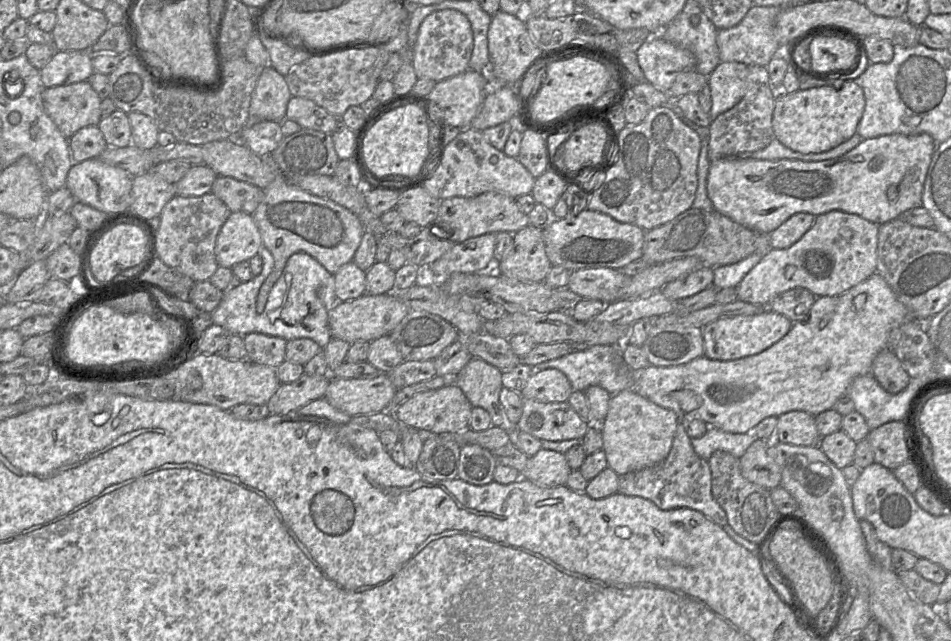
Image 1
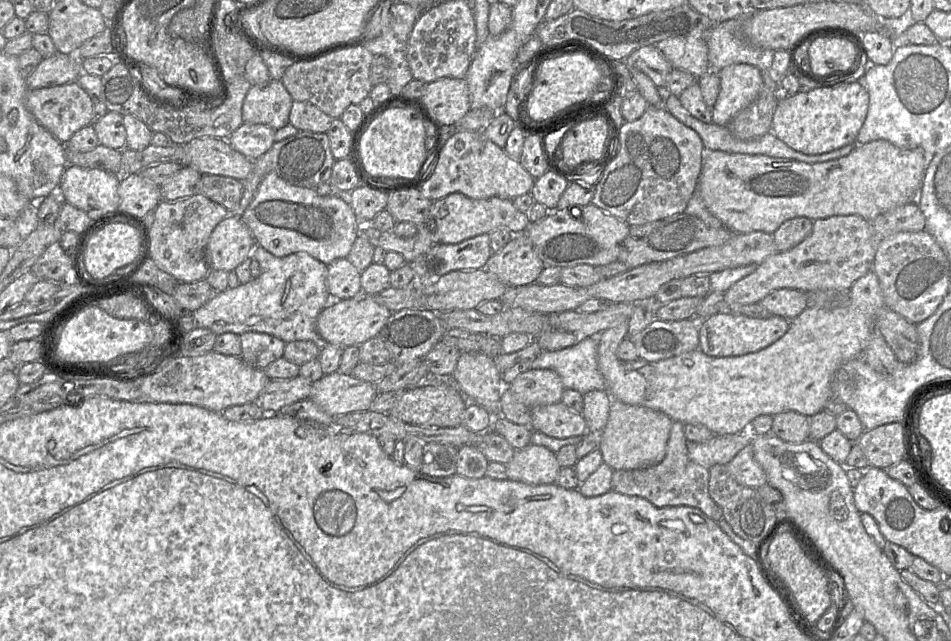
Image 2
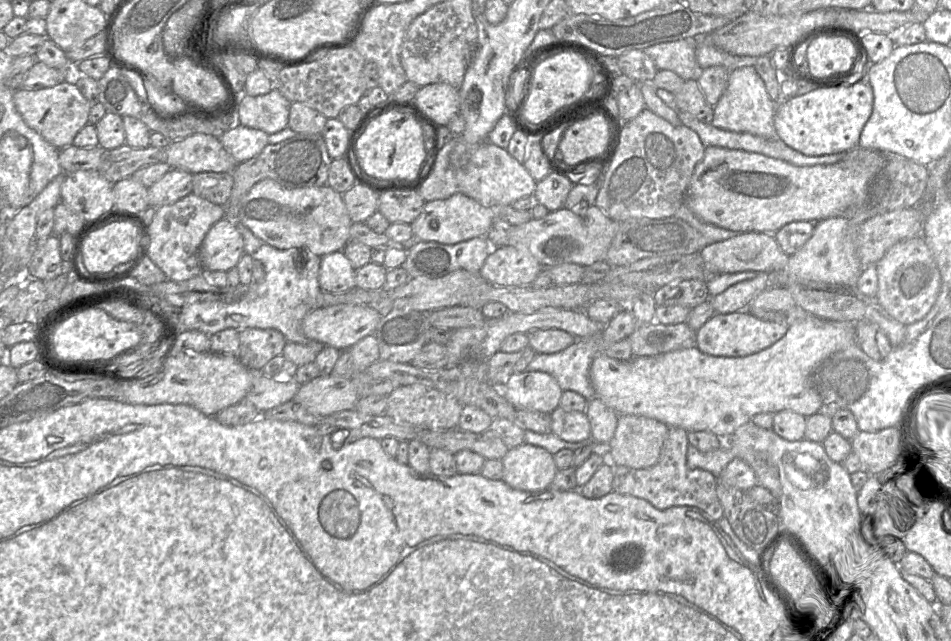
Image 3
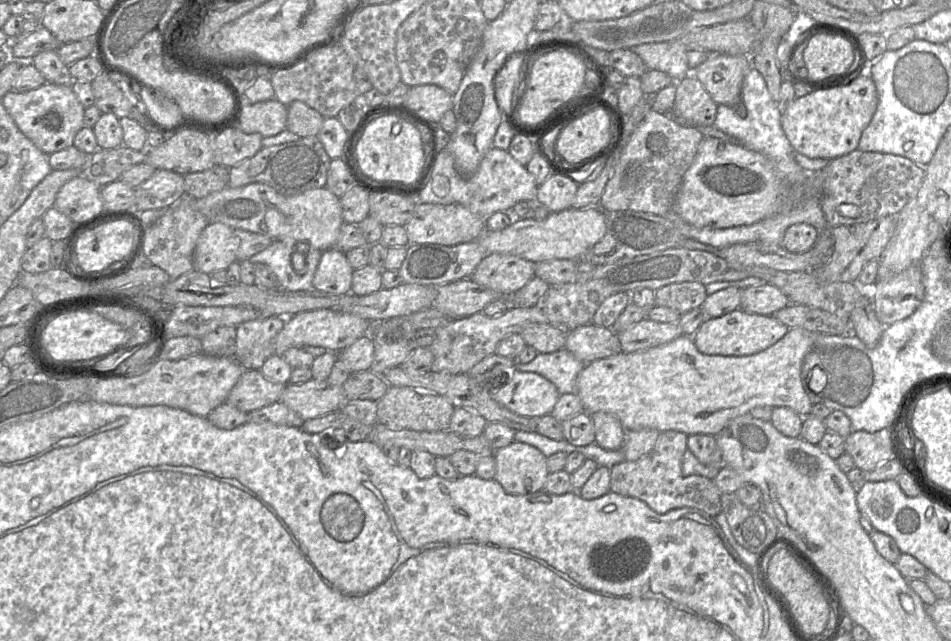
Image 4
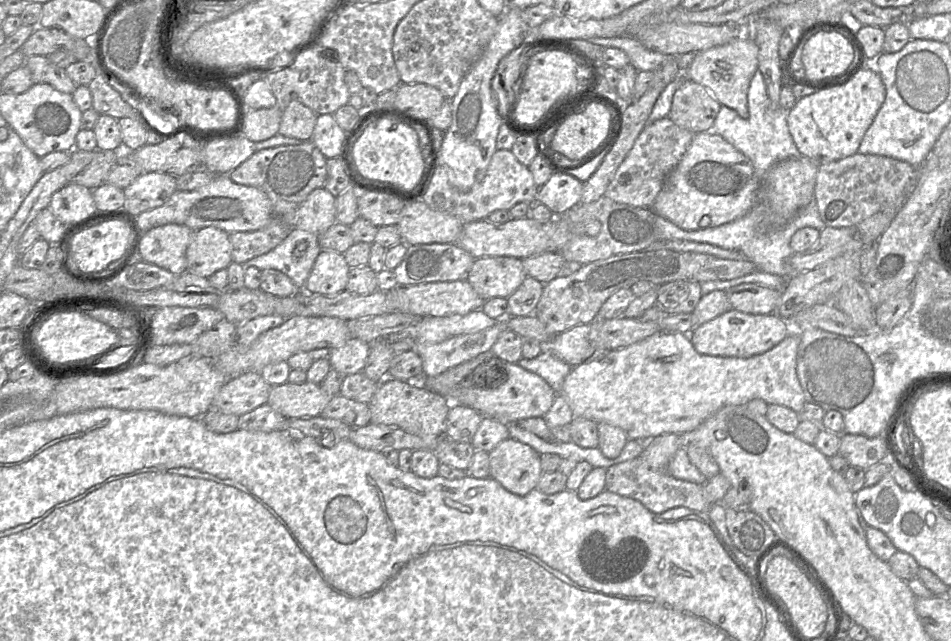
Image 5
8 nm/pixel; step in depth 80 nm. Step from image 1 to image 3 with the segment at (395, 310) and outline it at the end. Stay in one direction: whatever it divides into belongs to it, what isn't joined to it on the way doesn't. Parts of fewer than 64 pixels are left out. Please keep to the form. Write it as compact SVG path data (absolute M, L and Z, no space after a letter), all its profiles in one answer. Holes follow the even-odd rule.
M339 304L325 306L313 308L306 314L301 323L301 330L307 338L343 351L364 337L373 334L381 317L381 314L369 305Z

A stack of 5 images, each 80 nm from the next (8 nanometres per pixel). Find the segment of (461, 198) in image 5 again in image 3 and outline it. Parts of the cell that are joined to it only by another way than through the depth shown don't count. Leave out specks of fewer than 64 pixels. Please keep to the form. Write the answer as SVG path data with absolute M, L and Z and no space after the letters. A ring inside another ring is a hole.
M458 135L440 149L435 169L419 193L426 202L443 200L455 193L462 193L484 207L505 206L520 198L532 196L536 183L523 164L506 149L488 141L469 144Z

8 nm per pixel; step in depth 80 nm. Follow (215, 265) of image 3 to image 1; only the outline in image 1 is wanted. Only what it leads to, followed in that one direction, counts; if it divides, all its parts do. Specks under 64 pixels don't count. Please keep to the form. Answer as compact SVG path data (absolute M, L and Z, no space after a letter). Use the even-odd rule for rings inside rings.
M231 212L216 238L216 261L221 267L232 268L258 255L262 246L262 237L253 216Z

